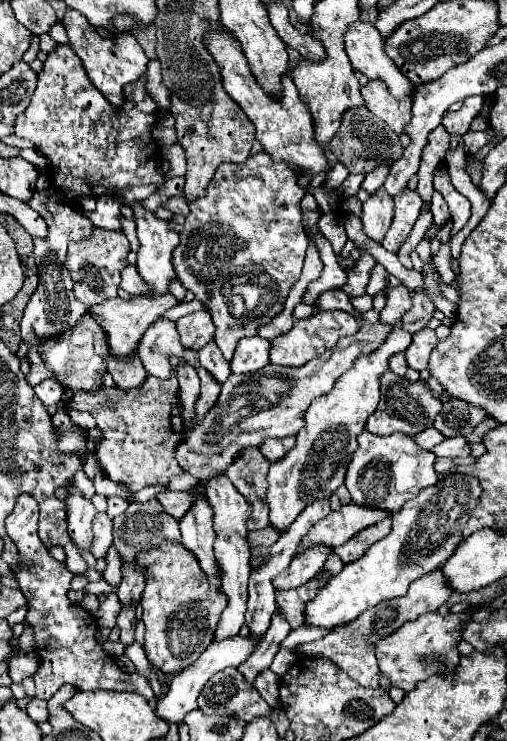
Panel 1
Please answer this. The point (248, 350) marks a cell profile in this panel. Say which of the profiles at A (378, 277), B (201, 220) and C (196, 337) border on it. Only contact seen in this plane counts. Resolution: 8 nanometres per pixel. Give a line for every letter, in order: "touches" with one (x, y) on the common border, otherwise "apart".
A: apart
B: touches (237, 343)
C: apart

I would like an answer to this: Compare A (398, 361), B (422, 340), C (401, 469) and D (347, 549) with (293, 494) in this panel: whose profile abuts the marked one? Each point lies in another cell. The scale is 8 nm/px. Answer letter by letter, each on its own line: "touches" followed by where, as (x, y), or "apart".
A: touches (391, 355)
B: touches (409, 343)
C: touches (352, 455)
D: apart

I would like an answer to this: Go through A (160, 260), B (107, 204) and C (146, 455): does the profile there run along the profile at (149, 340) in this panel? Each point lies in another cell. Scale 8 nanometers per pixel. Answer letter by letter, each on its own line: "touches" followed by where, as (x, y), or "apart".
A: apart
B: apart
C: touches (159, 377)

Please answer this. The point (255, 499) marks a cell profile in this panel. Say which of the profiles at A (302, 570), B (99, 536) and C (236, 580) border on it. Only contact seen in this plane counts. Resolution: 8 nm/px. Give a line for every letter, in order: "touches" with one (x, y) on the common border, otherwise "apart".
A: apart
B: apart
C: touches (243, 498)

